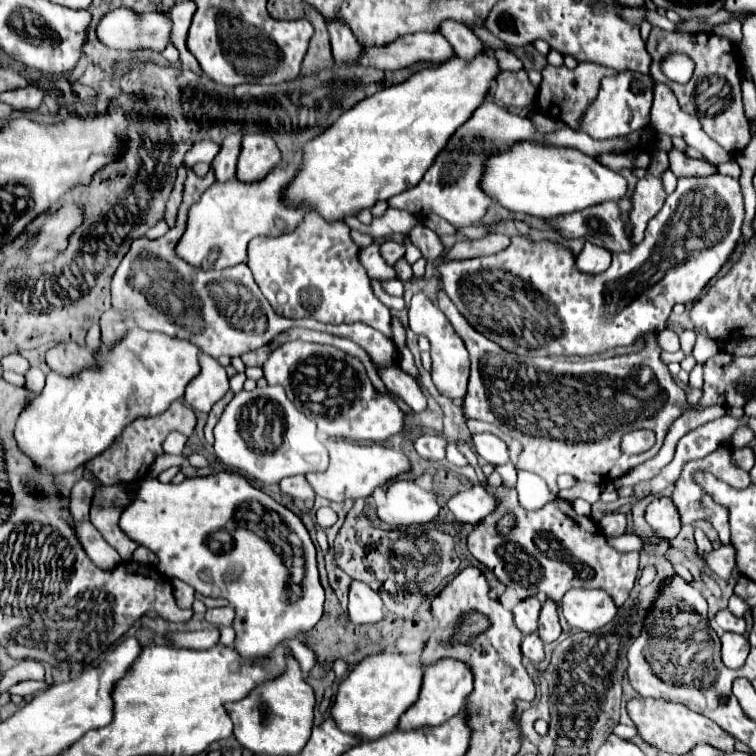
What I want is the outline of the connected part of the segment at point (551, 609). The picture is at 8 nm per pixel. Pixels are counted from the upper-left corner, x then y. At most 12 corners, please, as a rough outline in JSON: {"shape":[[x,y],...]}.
{"shape":[[546,600],[538,618],[544,644],[556,642],[562,628],[556,604]]}

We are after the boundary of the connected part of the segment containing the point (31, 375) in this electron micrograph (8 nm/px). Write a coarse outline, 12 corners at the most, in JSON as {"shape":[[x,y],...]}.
{"shape":[[30,368],[26,388],[40,394],[44,388],[44,374],[40,368]]}

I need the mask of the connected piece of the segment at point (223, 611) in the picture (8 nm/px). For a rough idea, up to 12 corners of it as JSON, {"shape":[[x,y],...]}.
{"shape":[[234,608],[206,610],[206,622],[216,628],[232,626]]}

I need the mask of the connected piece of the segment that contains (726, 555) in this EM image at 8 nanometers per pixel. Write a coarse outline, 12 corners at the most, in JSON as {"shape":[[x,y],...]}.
{"shape":[[720,546],[704,556],[712,574],[728,578],[736,568],[734,548]]}

